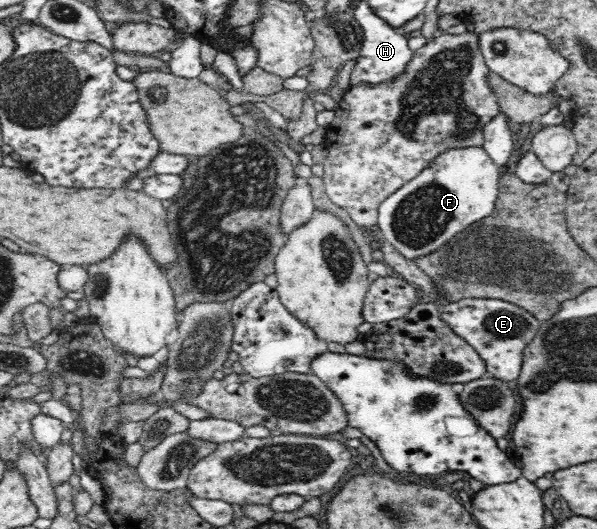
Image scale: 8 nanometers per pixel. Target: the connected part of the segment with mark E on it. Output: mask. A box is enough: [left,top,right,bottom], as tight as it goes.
[437,298,539,383]

